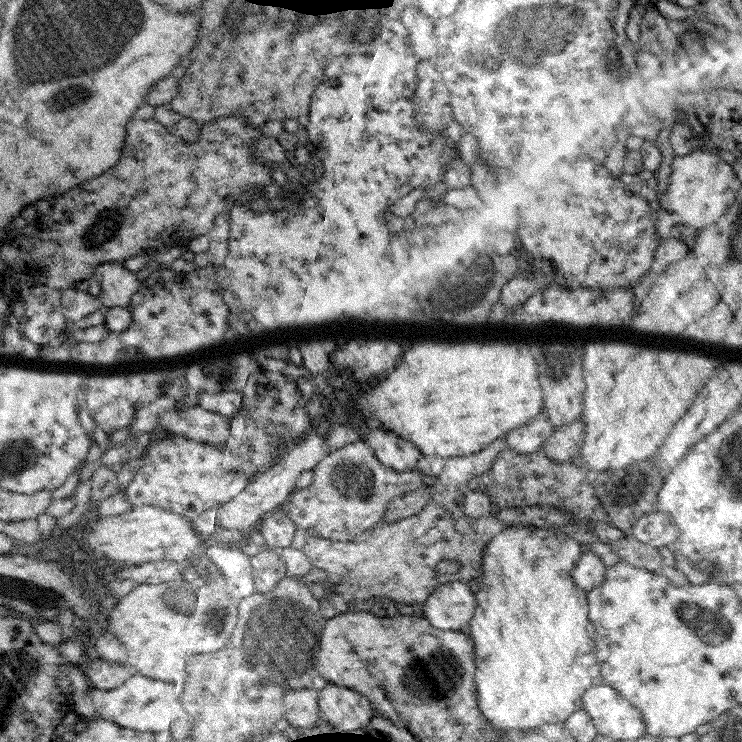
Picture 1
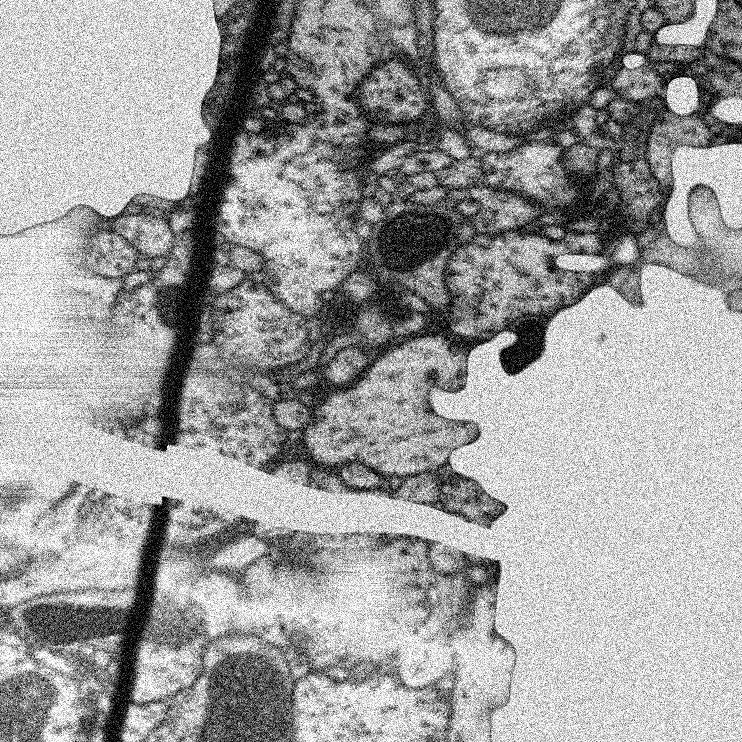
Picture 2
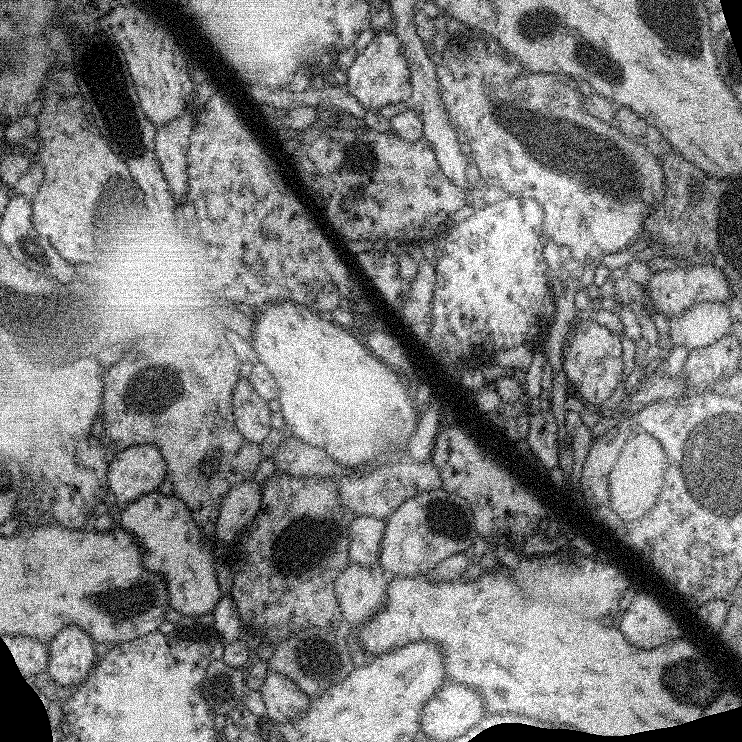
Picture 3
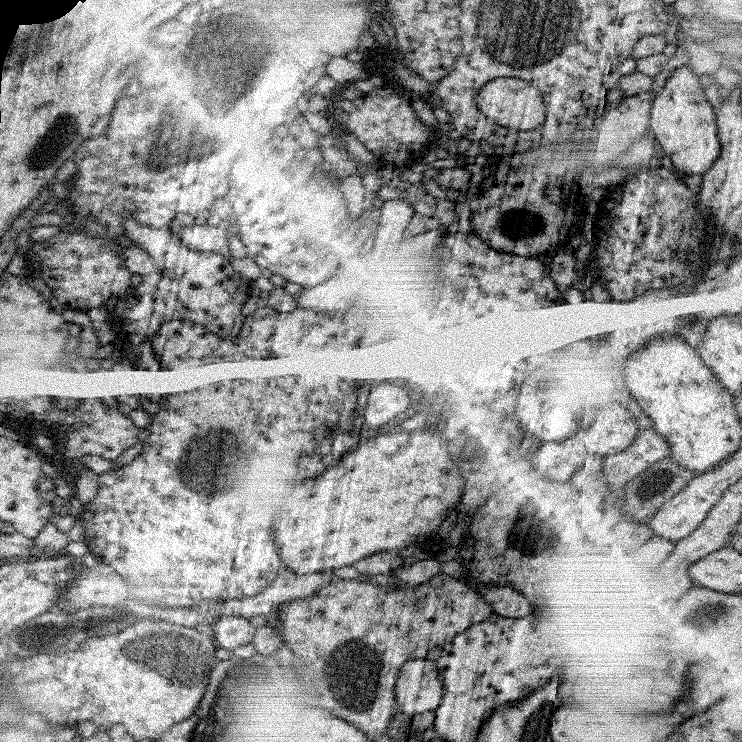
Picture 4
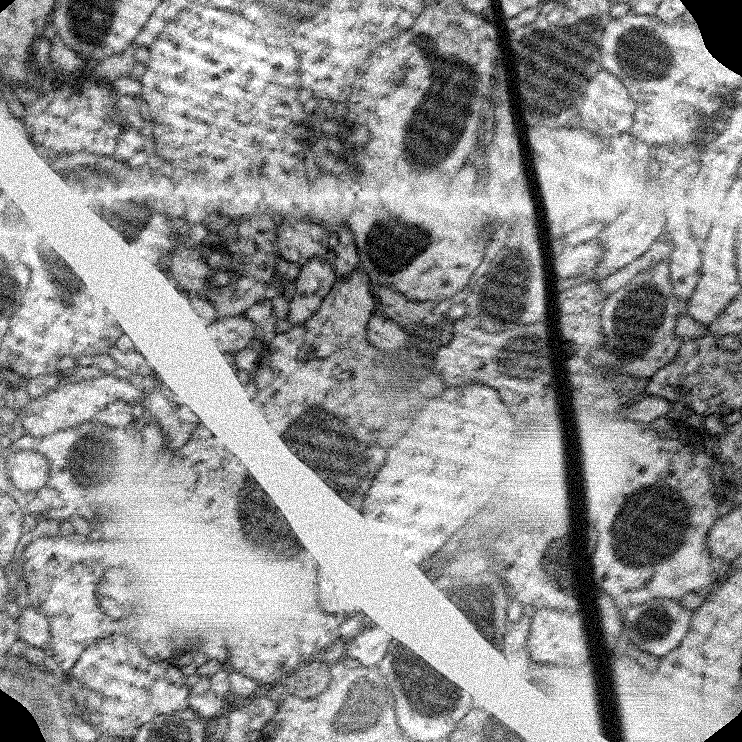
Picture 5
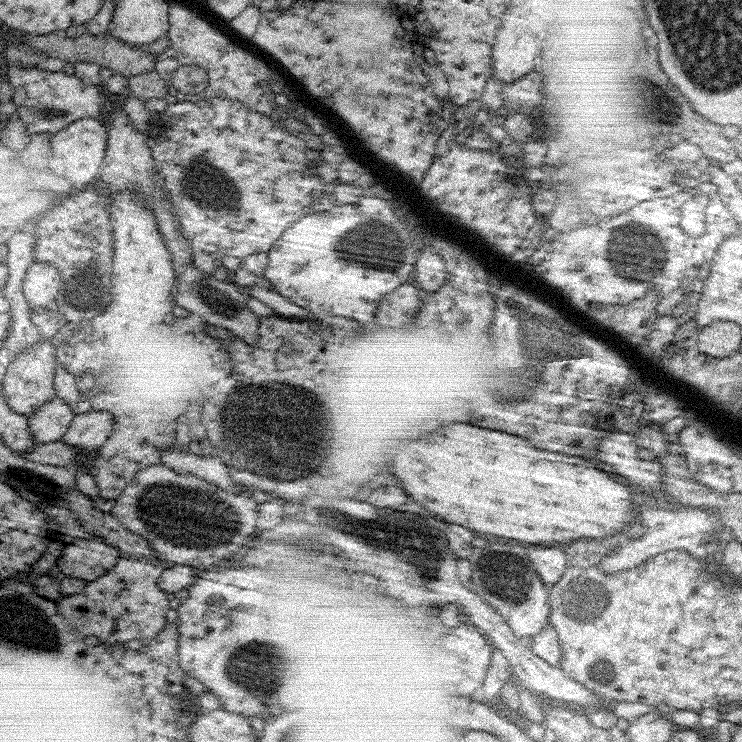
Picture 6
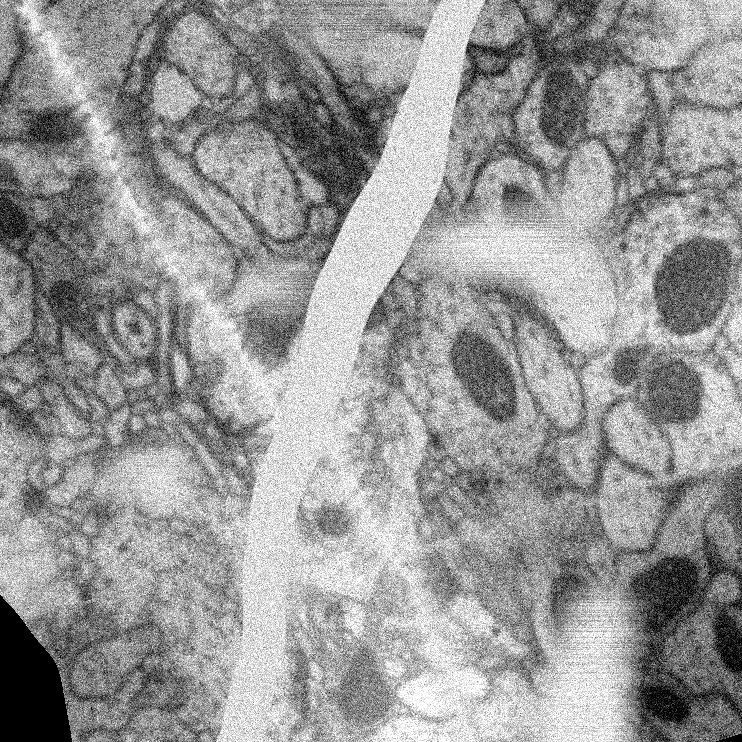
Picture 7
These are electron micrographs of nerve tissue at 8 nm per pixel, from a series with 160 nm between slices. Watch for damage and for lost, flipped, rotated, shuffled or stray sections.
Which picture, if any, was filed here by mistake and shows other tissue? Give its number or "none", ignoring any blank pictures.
7

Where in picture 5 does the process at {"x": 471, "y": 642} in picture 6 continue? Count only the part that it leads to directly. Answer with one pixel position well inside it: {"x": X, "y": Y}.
{"x": 558, "y": 639}

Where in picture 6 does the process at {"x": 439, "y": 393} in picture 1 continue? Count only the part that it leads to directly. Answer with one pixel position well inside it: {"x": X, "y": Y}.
{"x": 489, "y": 483}

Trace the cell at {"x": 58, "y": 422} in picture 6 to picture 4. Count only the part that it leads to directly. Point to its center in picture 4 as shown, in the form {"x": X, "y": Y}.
{"x": 615, "y": 429}

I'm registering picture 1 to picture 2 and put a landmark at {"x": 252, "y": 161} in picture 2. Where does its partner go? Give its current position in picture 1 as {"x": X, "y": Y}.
{"x": 278, "y": 233}

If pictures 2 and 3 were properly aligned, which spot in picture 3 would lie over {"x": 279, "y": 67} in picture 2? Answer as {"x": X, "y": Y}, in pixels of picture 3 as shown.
{"x": 608, "y": 265}

